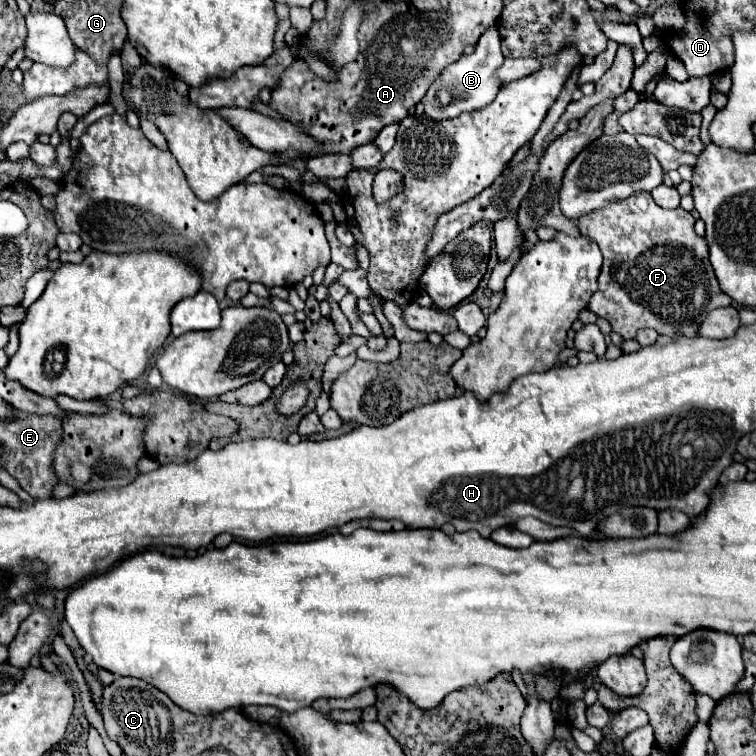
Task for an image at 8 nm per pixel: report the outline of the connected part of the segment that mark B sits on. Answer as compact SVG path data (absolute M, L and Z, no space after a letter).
M491 24L483 36L479 38L475 52L471 56L461 56L459 62L447 66L443 74L431 84L427 94L423 96L423 108L425 114L433 120L449 120L459 116L461 112L473 112L475 108L487 106L491 100L495 100L501 82L493 76L493 70L503 64L505 56L501 54L501 44L499 44L499 30L495 24Z

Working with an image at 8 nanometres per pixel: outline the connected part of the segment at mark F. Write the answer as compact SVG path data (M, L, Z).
M635 192L627 200L611 202L577 220L583 234L593 238L603 254L599 290L591 296L587 310L605 318L623 338L635 338L641 328L655 328L663 336L697 336L697 326L707 312L729 306L733 300L719 290L713 266L709 264L707 240L693 230L695 218L681 206L667 210L655 204L649 192Z

